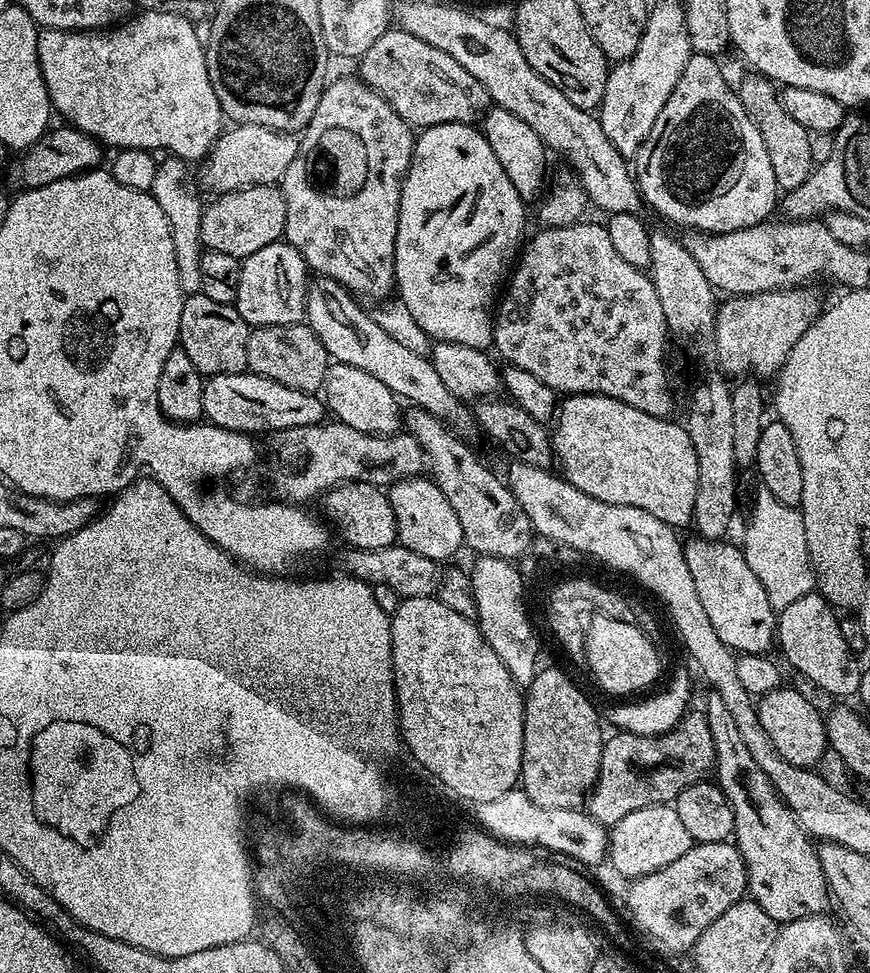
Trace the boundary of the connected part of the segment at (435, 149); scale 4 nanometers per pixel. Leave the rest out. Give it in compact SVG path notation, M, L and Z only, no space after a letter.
M429 124L415 137L412 146L412 161L408 173L404 176L404 184L400 188L400 205L398 206L398 238L394 246L394 270L396 271L395 291L400 292L400 300L408 311L408 316L425 332L432 336L433 341L445 340L458 342L462 346L474 346L487 349L492 344L492 330L494 327L494 309L498 304L498 297L513 271L518 260L518 253L525 239L524 208L526 202L514 190L510 178L506 178L506 170L498 162L494 150L490 150L490 142L486 142L483 131L471 124Z

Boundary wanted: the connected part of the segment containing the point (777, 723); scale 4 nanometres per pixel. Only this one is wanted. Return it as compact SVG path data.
M781 686L772 692L767 692L765 696L759 697L758 718L762 722L762 730L766 730L766 734L770 734L770 742L774 742L774 746L778 746L778 754L782 754L782 758L786 758L786 762L790 762L794 766L815 769L816 763L823 758L824 752L829 751L828 732L824 728L825 717L822 712L820 716L819 710L802 693L795 692L792 688Z

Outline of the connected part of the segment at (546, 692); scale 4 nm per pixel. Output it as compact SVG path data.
M541 667L536 676L526 685L524 698L524 753L520 767L519 787L524 789L530 802L538 802L538 806L551 808L576 808L585 803L592 791L592 785L600 773L602 750L606 739L600 733L602 716L588 696L560 668Z

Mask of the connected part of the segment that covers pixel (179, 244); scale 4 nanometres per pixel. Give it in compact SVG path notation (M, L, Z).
M171 154L163 158L157 163L151 194L154 202L158 202L158 206L162 206L162 214L166 214L166 218L170 222L170 235L174 237L174 258L178 258L178 278L182 290L185 296L195 296L200 292L202 286L200 239L202 238L202 214L205 205L200 204L199 198L196 197L197 185L190 184L189 163L180 156Z

